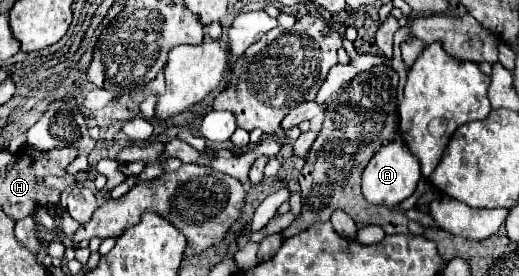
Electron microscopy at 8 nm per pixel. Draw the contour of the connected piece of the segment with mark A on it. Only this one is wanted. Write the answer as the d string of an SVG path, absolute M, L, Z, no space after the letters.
M396 139L382 145L366 165L362 173L362 193L374 205L396 207L416 191L421 177L420 161L410 153L410 149L406 149L406 143L402 139Z

